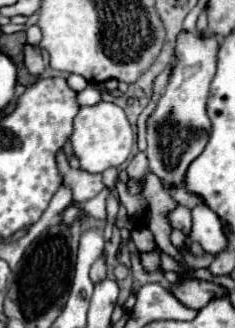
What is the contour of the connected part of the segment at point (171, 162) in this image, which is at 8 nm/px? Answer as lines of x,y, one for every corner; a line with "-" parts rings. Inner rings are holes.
184,32
178,36
176,44
176,64
164,94
158,100
154,114
148,118
148,168
162,182
162,188
176,200
176,204
194,208
202,204
198,194
190,194
184,188
184,176
194,158
198,158
210,136
210,120
206,116
206,100
210,82
216,72
216,52
218,40
214,36
206,38
196,32

